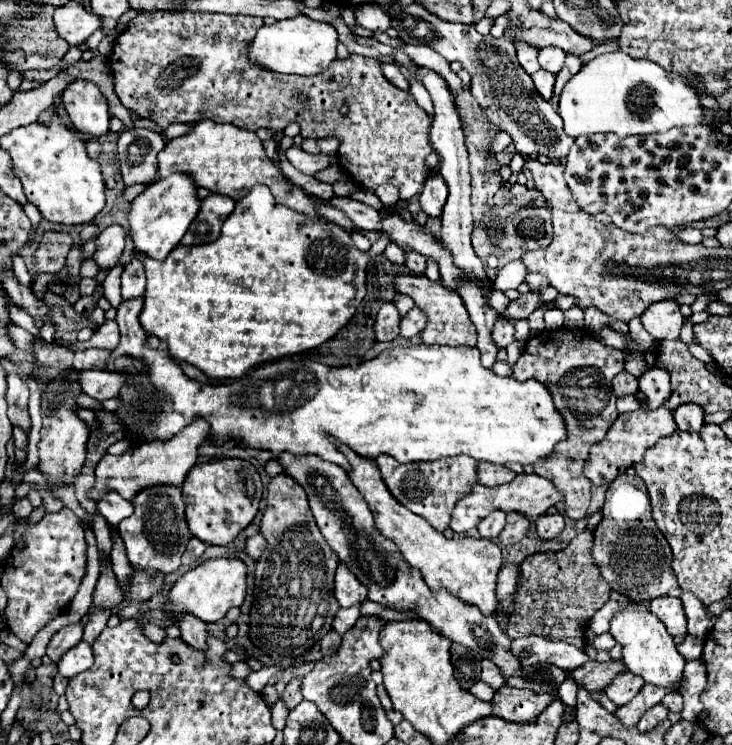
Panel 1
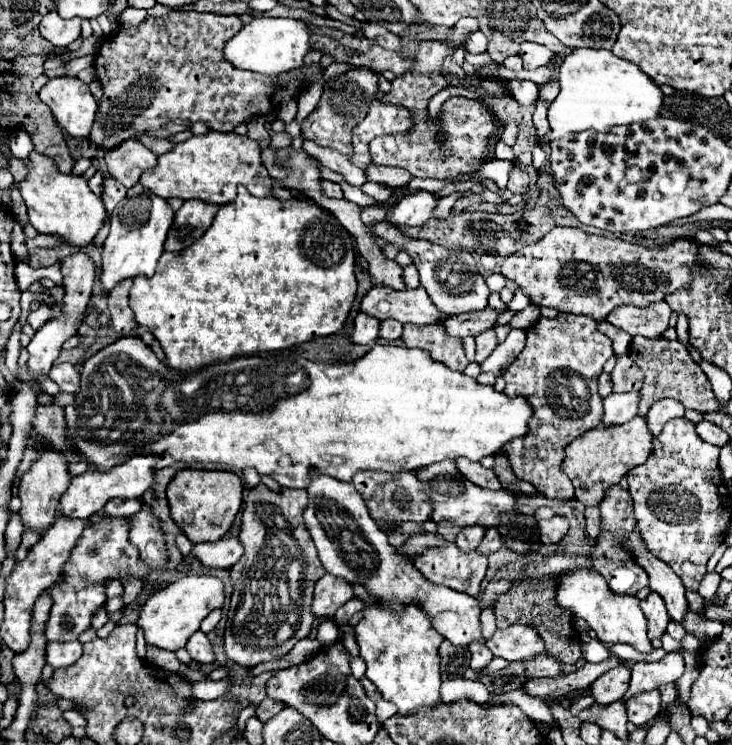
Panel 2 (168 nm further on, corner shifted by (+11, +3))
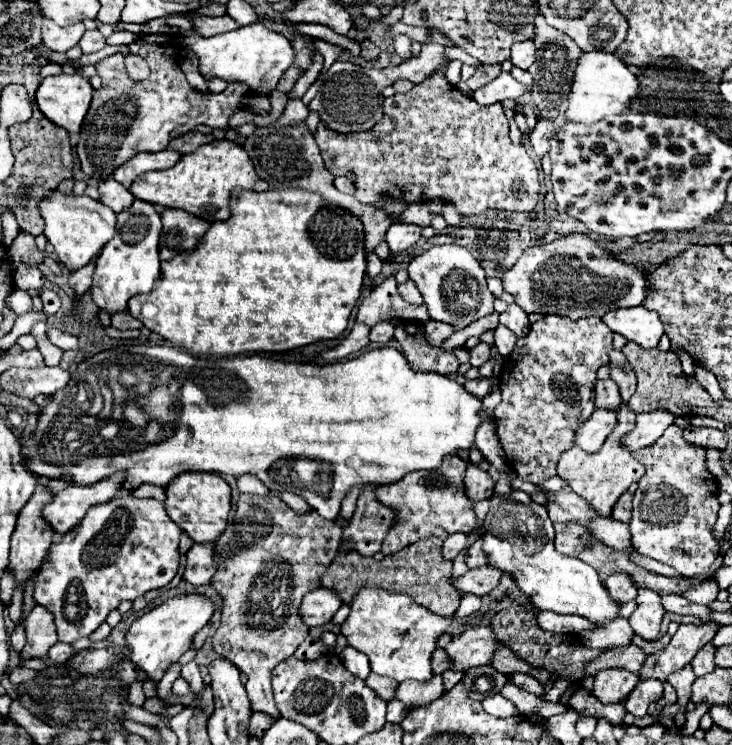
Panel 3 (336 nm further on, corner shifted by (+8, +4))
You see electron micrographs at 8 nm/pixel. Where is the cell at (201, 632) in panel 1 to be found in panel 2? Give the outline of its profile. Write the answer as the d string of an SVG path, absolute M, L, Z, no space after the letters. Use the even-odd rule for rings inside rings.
M195 631L195 633L189 637L185 649L189 651L191 659L195 659L195 661L199 661L199 663L213 663L213 661L215 661L211 643L209 643L209 639L207 639L207 635L205 635L203 631Z

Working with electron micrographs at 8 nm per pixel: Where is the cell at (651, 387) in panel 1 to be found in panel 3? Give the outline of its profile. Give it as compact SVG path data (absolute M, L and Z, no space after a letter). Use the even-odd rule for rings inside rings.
M602 408L594 410L592 418L576 430L574 444L580 446L584 452L598 452L608 434L614 430L616 416L618 412L604 412Z

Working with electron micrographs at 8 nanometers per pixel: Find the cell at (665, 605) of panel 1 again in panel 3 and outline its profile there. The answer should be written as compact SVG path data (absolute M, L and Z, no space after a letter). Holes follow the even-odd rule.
M640 588L636 596L636 610L628 618L632 630L644 640L654 640L660 632L664 618L664 608L660 604L660 594L648 588Z

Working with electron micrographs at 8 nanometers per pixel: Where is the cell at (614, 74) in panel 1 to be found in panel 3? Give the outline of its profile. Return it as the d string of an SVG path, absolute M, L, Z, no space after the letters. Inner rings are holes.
M584 52L578 60L576 76L572 82L572 90L568 96L568 120L594 124L604 116L622 114L628 110L630 100L638 94L638 80L628 70L628 66L616 56L608 52Z

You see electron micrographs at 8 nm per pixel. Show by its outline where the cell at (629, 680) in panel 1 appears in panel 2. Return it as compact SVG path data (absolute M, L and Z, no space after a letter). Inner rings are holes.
M617 665L615 669L603 673L593 681L591 695L599 705L609 705L613 701L619 701L629 687L629 679L631 679L629 667Z

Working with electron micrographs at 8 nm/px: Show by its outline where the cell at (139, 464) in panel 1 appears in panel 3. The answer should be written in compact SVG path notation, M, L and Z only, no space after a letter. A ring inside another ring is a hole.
M120 472L90 486L68 486L42 508L42 518L56 534L72 530L94 504L120 496Z

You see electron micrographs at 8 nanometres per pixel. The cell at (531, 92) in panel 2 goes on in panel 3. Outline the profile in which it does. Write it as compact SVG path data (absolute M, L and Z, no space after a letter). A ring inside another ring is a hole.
M502 72L496 80L482 86L480 90L476 90L472 94L472 98L482 106L490 106L490 104L496 104L496 102L504 102L508 98L516 100L516 98L524 96L526 92L528 92L528 86L514 80L508 72Z

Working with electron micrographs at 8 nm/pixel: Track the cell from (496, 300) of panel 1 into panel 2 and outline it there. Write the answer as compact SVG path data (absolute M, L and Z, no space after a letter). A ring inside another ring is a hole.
M375 285L367 297L361 301L361 311L371 313L377 319L397 319L401 323L415 323L415 325L427 325L427 323L443 323L451 315L441 313L435 309L433 301L429 299L427 291L423 287L417 289L403 289L395 291L383 285Z

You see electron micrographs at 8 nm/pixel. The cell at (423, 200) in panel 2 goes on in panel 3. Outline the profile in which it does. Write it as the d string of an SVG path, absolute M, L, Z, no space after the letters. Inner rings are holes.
M406 222L394 224L386 234L386 242L388 242L388 248L390 248L390 258L396 258L402 252L408 252L418 242L420 232L422 232L422 228L416 226L416 224L406 224Z

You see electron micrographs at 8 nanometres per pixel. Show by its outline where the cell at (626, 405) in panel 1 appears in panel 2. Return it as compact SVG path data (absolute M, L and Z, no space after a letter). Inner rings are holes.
M621 355L617 359L617 365L615 365L611 377L613 377L613 391L615 393L639 391L643 387L643 373L629 355Z

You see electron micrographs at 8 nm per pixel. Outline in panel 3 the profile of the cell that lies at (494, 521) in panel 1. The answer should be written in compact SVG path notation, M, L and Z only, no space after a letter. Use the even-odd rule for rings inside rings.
M452 534L452 536L448 536L448 538L444 540L444 544L442 544L442 556L444 556L446 560L454 560L454 558L462 552L466 540L468 540L466 534Z

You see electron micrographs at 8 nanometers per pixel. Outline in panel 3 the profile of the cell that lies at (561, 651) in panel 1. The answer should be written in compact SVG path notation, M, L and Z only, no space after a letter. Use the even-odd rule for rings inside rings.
M468 628L464 634L452 638L452 642L444 648L448 658L452 660L452 670L466 672L468 668L490 664L490 658L500 642L492 636L492 628Z

